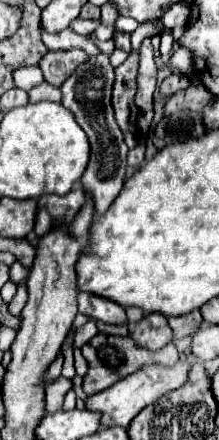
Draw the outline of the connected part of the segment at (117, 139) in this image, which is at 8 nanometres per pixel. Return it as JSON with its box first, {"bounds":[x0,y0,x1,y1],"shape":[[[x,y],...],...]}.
{"bounds":[62,55,128,217],"shape":[[[98,55],[90,57],[84,65],[76,69],[72,77],[64,81],[62,89],[62,105],[70,109],[76,117],[76,123],[84,129],[90,141],[90,163],[82,175],[82,187],[88,191],[94,199],[94,209],[96,217],[102,215],[110,203],[116,199],[124,185],[124,173],[126,173],[126,155],[128,147],[124,143],[122,131],[116,125],[110,95],[112,95],[112,83],[114,83],[114,67],[108,61],[108,55]]]}

